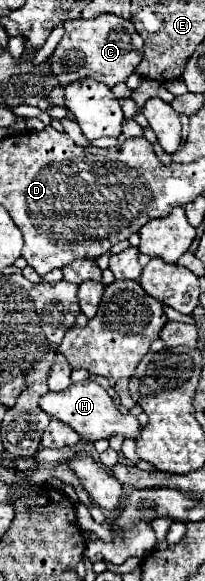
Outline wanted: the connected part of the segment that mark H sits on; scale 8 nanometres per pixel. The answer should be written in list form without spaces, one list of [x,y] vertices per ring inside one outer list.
[[[82,381],[82,383],[72,383],[66,391],[48,391],[46,395],[42,395],[42,399],[38,399],[38,405],[42,407],[42,411],[46,411],[48,415],[52,415],[54,419],[60,419],[62,423],[68,423],[80,437],[88,439],[90,443],[98,441],[98,439],[110,439],[112,435],[122,435],[122,437],[138,437],[142,425],[138,423],[138,419],[130,413],[120,413],[118,407],[114,405],[112,397],[94,381]]]

